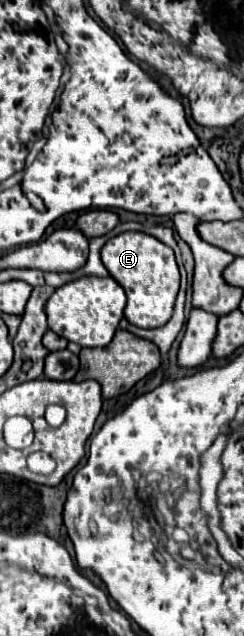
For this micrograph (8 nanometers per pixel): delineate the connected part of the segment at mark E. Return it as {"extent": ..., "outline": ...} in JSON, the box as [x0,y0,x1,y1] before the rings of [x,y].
{"extent":[102,233,180,329],"outline":[[[120,233],[102,247],[102,263],[128,295],[124,317],[132,325],[142,329],[156,329],[168,323],[180,289],[180,271],[174,259],[174,251],[168,245],[146,233]]]}

